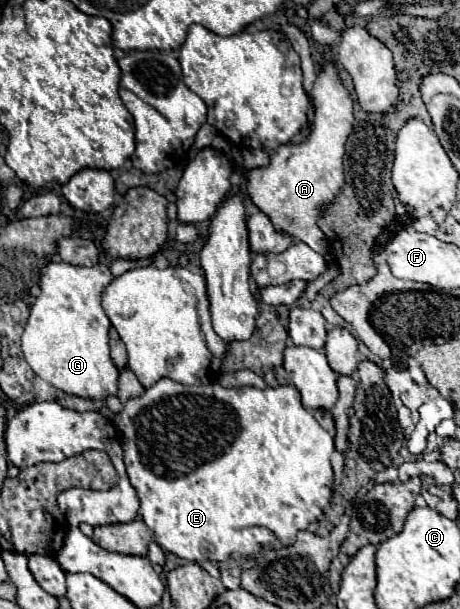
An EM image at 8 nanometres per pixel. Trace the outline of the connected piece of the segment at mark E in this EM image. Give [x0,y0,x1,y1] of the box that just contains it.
[117,378,335,562]

